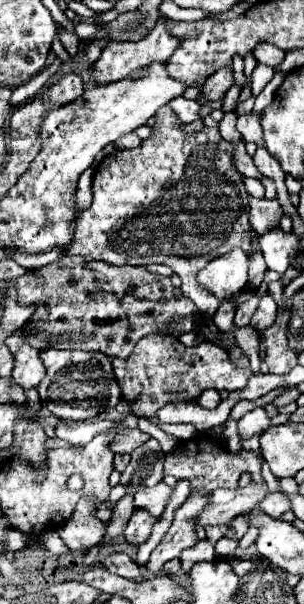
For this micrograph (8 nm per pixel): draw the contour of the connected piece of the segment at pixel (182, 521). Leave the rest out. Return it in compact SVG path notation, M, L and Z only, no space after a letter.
M195 489L187 501L175 511L175 519L167 531L167 535L163 537L163 541L155 547L155 551L151 553L147 567L157 573L165 561L179 557L179 553L187 547L193 547L199 539L195 535L195 517L207 507L207 493L199 493L199 489Z

